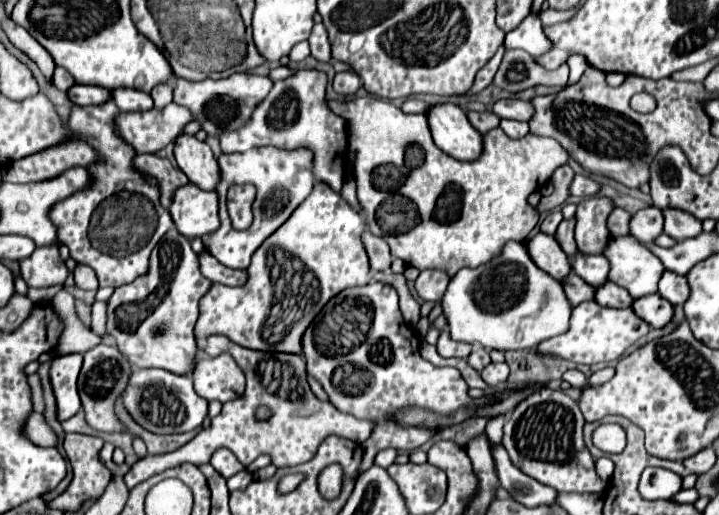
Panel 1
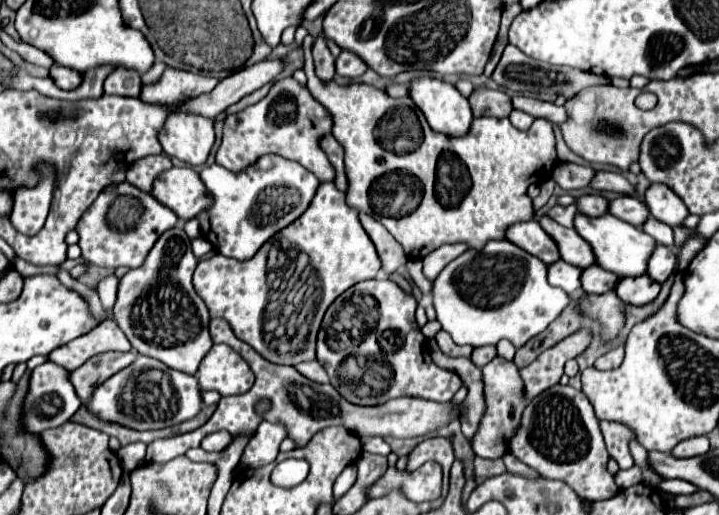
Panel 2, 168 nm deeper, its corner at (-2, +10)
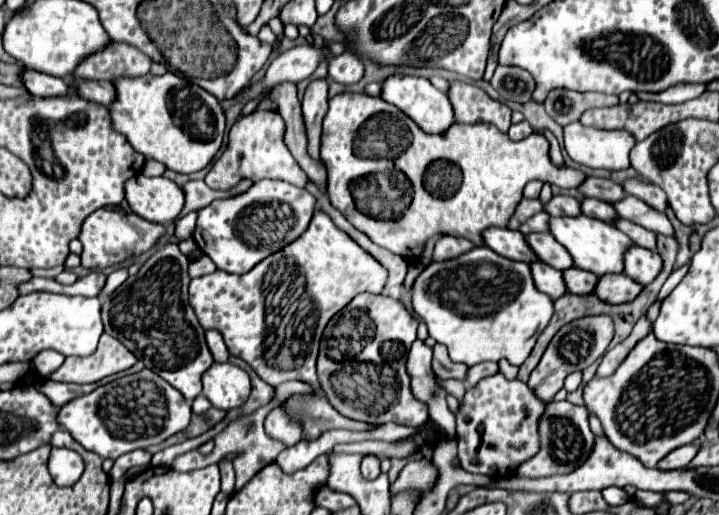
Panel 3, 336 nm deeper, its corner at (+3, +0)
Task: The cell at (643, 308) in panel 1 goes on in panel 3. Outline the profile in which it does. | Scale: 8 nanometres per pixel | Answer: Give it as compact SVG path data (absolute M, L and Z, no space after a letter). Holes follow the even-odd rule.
M601 275L595 285L595 295L607 303L625 303L639 295L641 285L627 275Z

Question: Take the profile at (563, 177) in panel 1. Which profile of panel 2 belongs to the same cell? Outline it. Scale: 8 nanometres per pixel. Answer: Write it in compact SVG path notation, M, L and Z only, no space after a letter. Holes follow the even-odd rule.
M558 163L552 179L564 189L564 191L574 191L574 189L582 189L590 183L590 179L594 177L594 169L592 167L584 167L584 165L576 165L576 163Z

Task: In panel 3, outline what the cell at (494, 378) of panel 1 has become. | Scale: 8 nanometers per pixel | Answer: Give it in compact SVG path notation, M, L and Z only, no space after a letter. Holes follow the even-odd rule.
M501 373L479 381L465 393L457 417L457 445L461 467L469 473L489 477L507 477L517 471L519 463L539 451L539 415L547 403L541 401L527 383L509 381Z

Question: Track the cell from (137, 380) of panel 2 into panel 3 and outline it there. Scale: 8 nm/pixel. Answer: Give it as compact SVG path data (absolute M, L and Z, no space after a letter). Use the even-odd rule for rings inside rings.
M143 369L135 375L105 383L61 407L59 427L65 429L87 451L97 453L101 459L115 461L129 451L159 445L167 437L183 431L189 425L191 415L191 405L175 387L171 387L151 369Z

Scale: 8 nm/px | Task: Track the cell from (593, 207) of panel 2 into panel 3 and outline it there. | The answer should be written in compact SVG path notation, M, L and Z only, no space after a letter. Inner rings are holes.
M553 195L549 203L545 203L547 213L551 217L559 217L559 215L569 215L569 217L577 217L581 215L581 209L579 209L579 201L575 197L569 197L569 195Z

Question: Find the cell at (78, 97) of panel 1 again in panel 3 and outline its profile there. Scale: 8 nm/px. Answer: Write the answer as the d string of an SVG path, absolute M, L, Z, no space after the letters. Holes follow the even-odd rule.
M31 69L21 71L21 83L33 97L61 97L61 95L67 95L69 91L69 85L65 79L43 75Z

